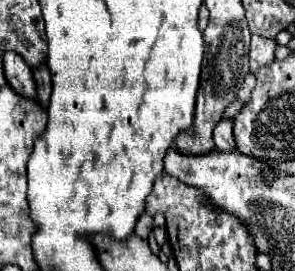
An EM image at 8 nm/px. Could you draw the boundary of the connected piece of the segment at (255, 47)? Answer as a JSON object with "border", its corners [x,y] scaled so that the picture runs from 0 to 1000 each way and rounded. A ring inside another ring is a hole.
{"border":[[[892,133],[851,140],[851,170],[844,170],[844,251],[851,251],[851,266],[864,266],[871,251],[919,236],[932,221],[925,214],[932,170],[939,170],[932,148],[898,148]]]}

